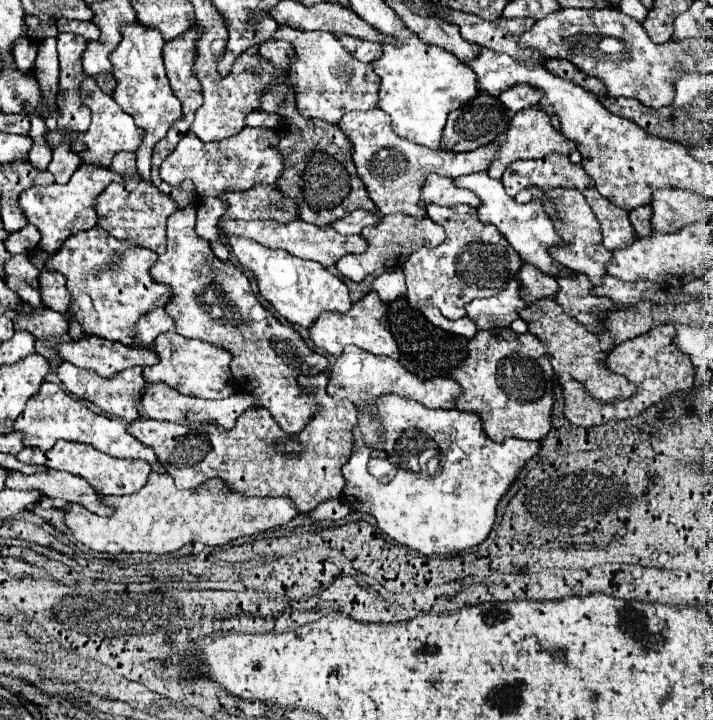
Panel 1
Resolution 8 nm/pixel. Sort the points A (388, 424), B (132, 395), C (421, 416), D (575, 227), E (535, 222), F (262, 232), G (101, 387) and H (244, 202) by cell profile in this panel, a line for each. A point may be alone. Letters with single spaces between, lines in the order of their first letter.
A C
B G
D
E
F
H

